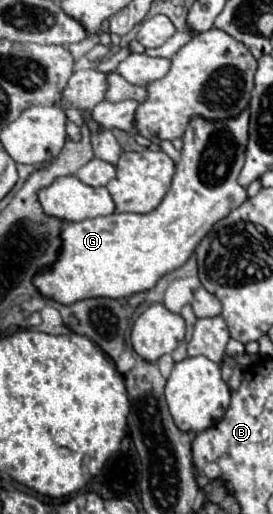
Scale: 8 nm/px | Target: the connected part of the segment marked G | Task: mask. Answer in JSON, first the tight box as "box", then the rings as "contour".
{"box":[34,109,248,305],"contour":[[[248,109],[238,117],[218,121],[192,117],[182,137],[184,147],[176,163],[172,187],[158,209],[144,215],[112,213],[66,223],[62,231],[64,251],[60,253],[60,263],[34,279],[40,293],[64,305],[88,297],[122,299],[152,289],[162,275],[182,267],[214,223],[248,199],[246,189],[238,183],[246,159],[248,119]]]}

